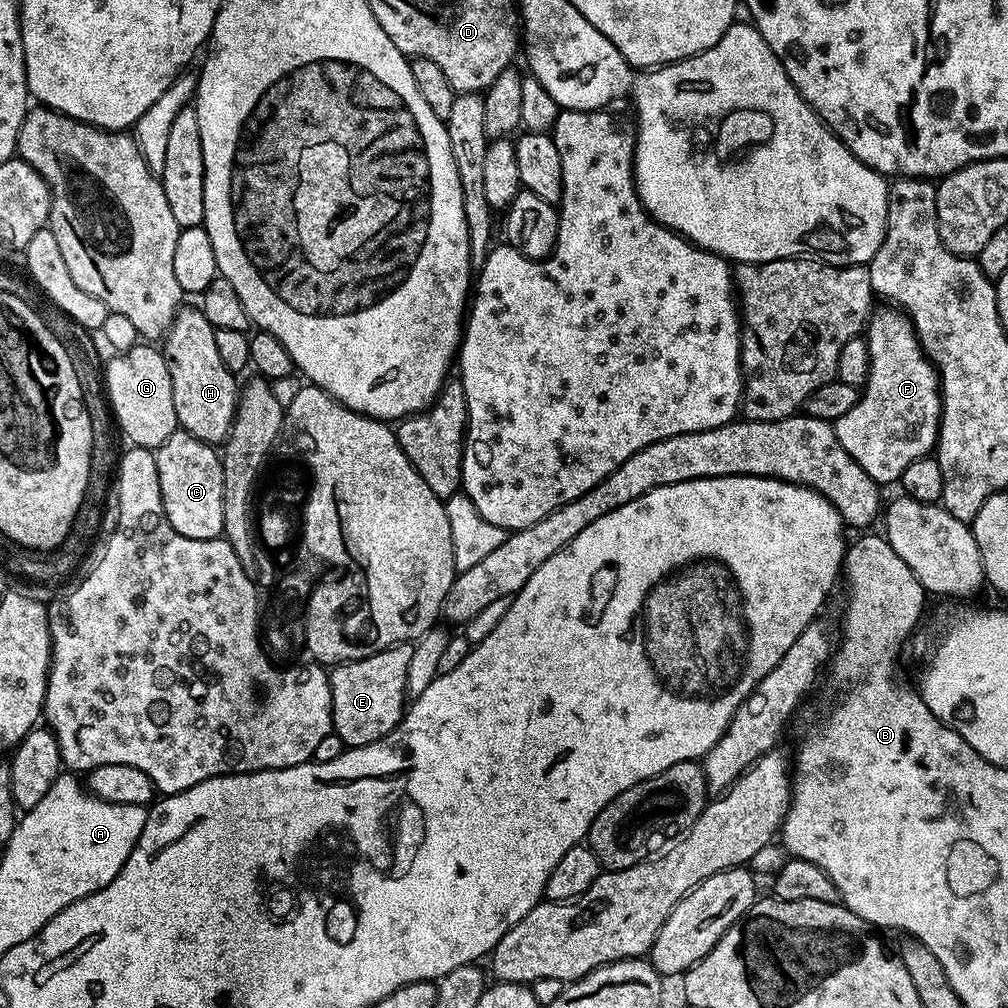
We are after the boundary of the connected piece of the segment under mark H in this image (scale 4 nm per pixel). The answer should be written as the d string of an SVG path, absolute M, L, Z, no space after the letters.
M181 307L162 337L162 351L172 379L177 425L194 438L213 446L227 440L236 416L238 380L226 366L222 354L218 354L216 329L199 307Z

